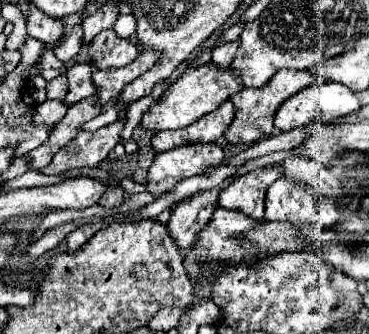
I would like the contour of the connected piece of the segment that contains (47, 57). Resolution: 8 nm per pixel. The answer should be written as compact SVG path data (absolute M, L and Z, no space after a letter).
M49 49L41 56L40 61L38 62L36 67L39 71L51 68L61 69L62 67L64 67L64 71L66 71L65 65L56 58L53 49Z

